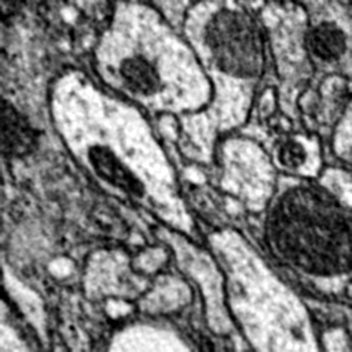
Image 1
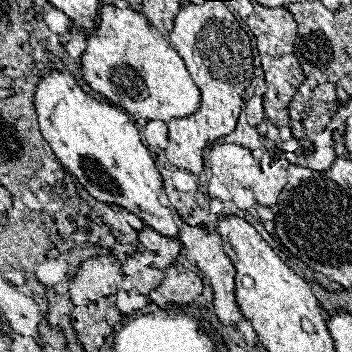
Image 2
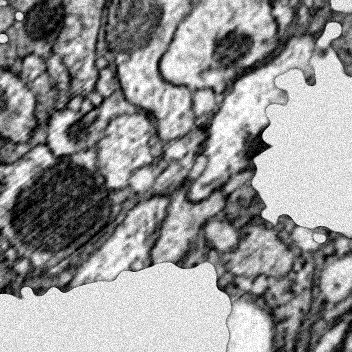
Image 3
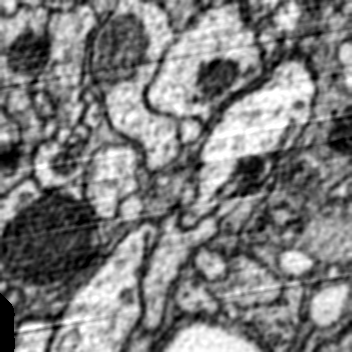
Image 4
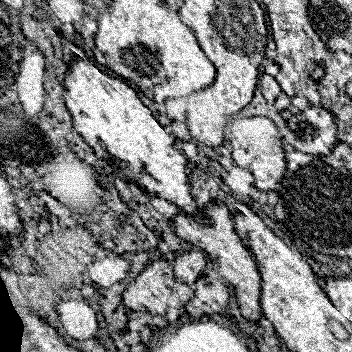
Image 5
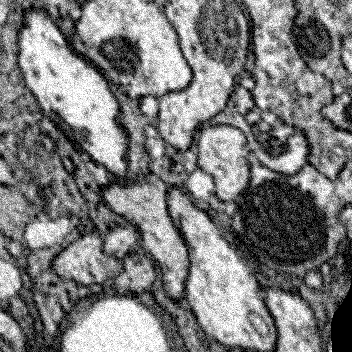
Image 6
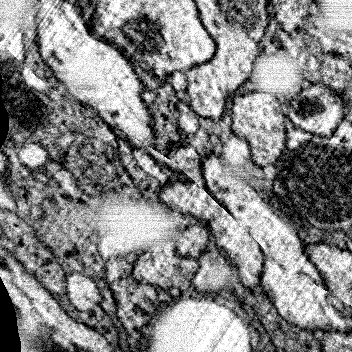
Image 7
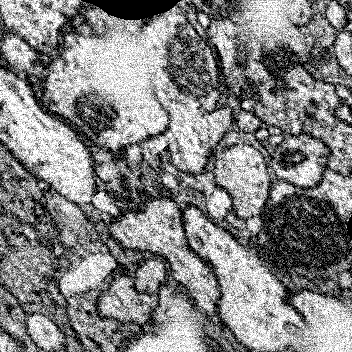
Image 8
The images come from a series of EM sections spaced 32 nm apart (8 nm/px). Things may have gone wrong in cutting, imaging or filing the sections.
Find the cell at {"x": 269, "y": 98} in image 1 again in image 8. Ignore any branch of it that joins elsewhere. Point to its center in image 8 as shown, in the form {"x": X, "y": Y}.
{"x": 247, "y": 122}

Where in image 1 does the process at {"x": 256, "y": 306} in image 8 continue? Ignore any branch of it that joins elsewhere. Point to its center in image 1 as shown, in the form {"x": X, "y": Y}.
{"x": 275, "y": 321}

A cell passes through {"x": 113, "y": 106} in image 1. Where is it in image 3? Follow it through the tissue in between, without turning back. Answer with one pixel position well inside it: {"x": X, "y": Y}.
{"x": 252, "y": 125}

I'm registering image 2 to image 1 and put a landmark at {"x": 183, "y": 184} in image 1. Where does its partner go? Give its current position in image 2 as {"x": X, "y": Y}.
{"x": 172, "y": 191}

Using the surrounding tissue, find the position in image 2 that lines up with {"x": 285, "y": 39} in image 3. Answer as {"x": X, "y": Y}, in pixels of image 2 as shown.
{"x": 73, "y": 71}

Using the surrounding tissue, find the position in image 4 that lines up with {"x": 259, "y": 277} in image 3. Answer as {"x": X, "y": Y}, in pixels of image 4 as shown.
{"x": 248, "y": 306}

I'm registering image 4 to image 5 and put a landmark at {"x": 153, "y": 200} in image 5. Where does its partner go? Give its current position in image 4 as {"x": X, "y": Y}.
{"x": 240, "y": 194}

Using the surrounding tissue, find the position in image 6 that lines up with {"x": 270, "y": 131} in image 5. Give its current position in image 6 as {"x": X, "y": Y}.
{"x": 239, "y": 142}

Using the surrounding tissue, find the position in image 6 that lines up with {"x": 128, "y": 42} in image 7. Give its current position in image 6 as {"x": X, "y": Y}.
{"x": 105, "y": 61}

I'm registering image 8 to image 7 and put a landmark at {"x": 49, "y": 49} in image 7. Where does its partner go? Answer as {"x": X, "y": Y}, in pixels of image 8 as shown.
{"x": 3, "y": 129}

